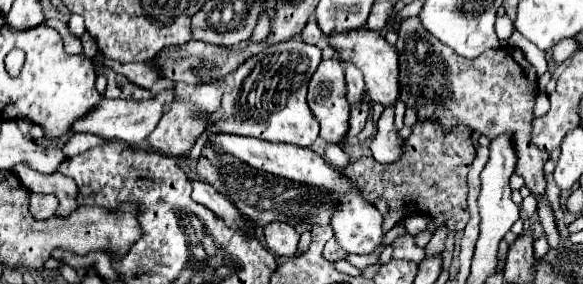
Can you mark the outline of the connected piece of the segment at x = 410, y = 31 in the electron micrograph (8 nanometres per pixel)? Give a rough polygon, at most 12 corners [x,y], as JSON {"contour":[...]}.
{"contour":[[402,19],[400,99],[420,119],[514,135],[516,173],[564,247],[532,139],[536,69],[514,47],[464,59]]}

